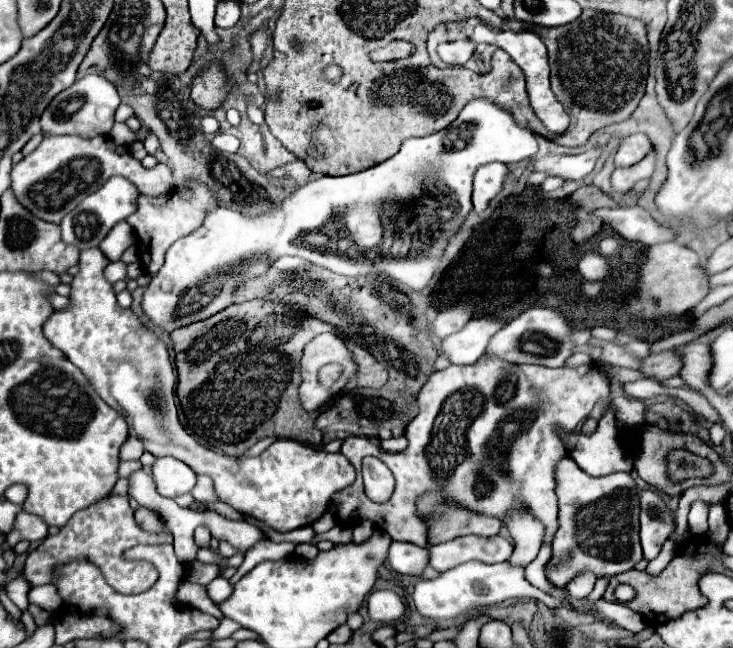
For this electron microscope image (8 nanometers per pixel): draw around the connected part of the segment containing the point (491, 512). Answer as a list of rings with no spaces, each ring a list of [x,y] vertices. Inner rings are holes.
[[[482,356],[476,364],[472,366],[448,366],[444,370],[434,372],[428,382],[424,384],[424,388],[418,394],[418,416],[412,420],[412,424],[408,424],[406,428],[406,438],[408,438],[408,448],[404,452],[398,454],[388,454],[380,448],[380,440],[378,438],[362,438],[362,436],[348,436],[342,440],[340,446],[340,454],[344,454],[350,464],[356,468],[356,480],[354,484],[342,488],[340,492],[334,494],[334,502],[338,504],[338,512],[336,518],[340,524],[344,526],[352,526],[350,522],[356,520],[370,520],[376,524],[376,528],[382,528],[386,534],[390,534],[392,540],[400,540],[400,542],[412,542],[416,546],[426,548],[426,522],[422,520],[422,516],[418,516],[418,508],[416,508],[416,500],[418,496],[422,496],[422,492],[446,492],[446,496],[450,496],[450,500],[454,500],[454,504],[462,506],[462,508],[470,508],[472,512],[484,512],[486,516],[494,516],[500,522],[504,522],[504,516],[508,510],[512,508],[528,508],[530,514],[534,514],[538,520],[542,520],[544,524],[544,538],[542,544],[548,544],[554,540],[554,532],[558,530],[558,504],[556,504],[556,494],[554,494],[554,466],[556,462],[566,454],[566,448],[562,444],[562,436],[560,432],[572,432],[576,430],[580,420],[586,420],[594,408],[594,404],[600,398],[608,398],[610,390],[608,390],[608,376],[606,372],[596,366],[596,364],[584,364],[580,368],[582,372],[582,380],[584,380],[584,392],[580,392],[578,396],[574,396],[574,404],[572,408],[568,408],[568,416],[578,414],[580,418],[568,420],[564,414],[560,418],[560,414],[552,412],[552,420],[540,420],[540,412],[536,408],[540,408],[538,402],[538,392],[532,388],[532,384],[528,382],[522,366],[518,364],[506,364],[506,360],[498,360],[498,356]],[[518,416],[518,422],[522,424],[524,416],[526,416],[526,432],[524,428],[520,430],[522,434],[516,436],[508,448],[508,452],[502,452],[496,444],[496,432],[500,432],[500,422],[504,422],[506,418],[514,418]],[[488,454],[494,456],[504,456],[498,460],[488,458]],[[364,456],[378,456],[382,462],[386,462],[386,466],[392,470],[394,478],[396,478],[396,488],[394,494],[388,502],[384,504],[376,504],[372,502],[366,494],[364,494],[364,484],[362,484],[362,458]]]

